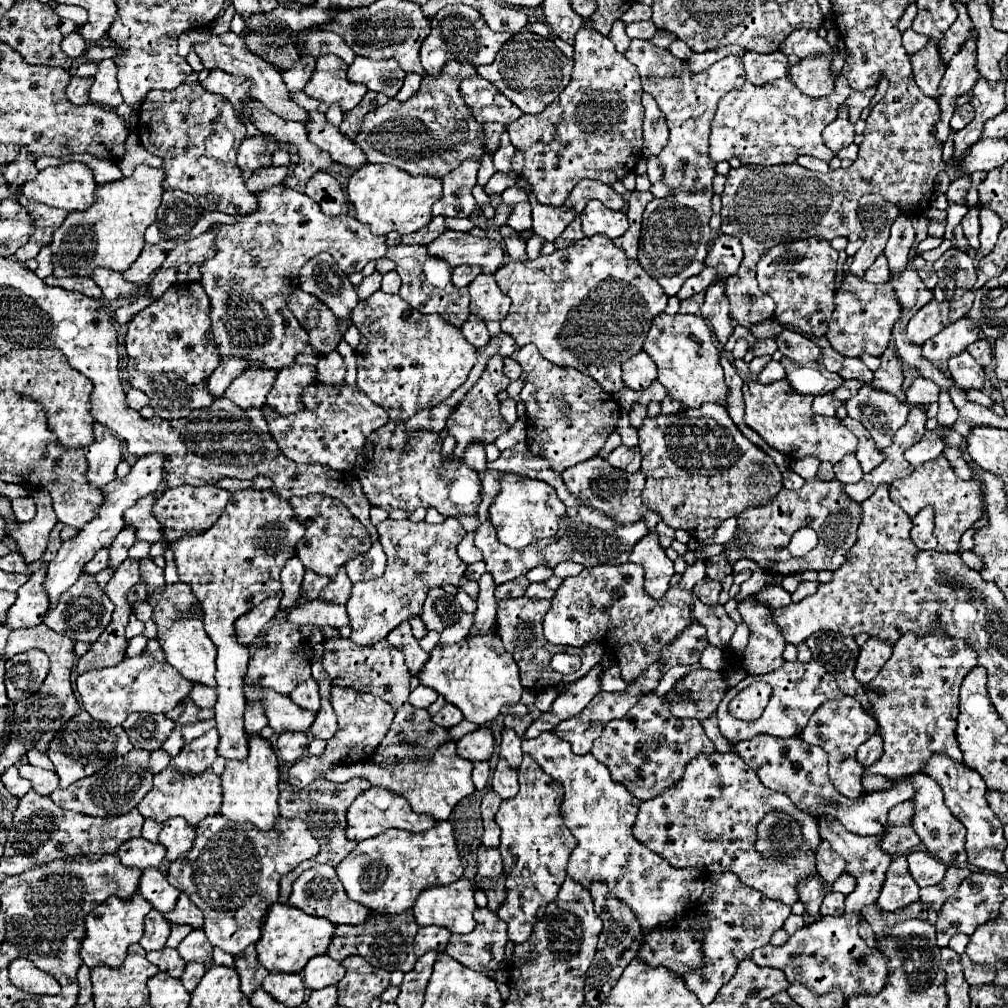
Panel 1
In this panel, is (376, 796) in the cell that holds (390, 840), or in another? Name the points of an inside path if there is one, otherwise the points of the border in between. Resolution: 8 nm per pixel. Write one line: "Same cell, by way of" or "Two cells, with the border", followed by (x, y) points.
Two cells, with the border (358, 842), (376, 837), (392, 828), (404, 829), (405, 831), (415, 833), (425, 832), (427, 829), (434, 827), (438, 822)

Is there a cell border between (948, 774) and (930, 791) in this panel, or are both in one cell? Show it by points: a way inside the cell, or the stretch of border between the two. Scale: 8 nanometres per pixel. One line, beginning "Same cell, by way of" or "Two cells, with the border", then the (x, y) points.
Two cells, with the border (923, 771), (941, 786), (945, 805), (965, 826), (965, 849), (967, 850), (968, 862)

